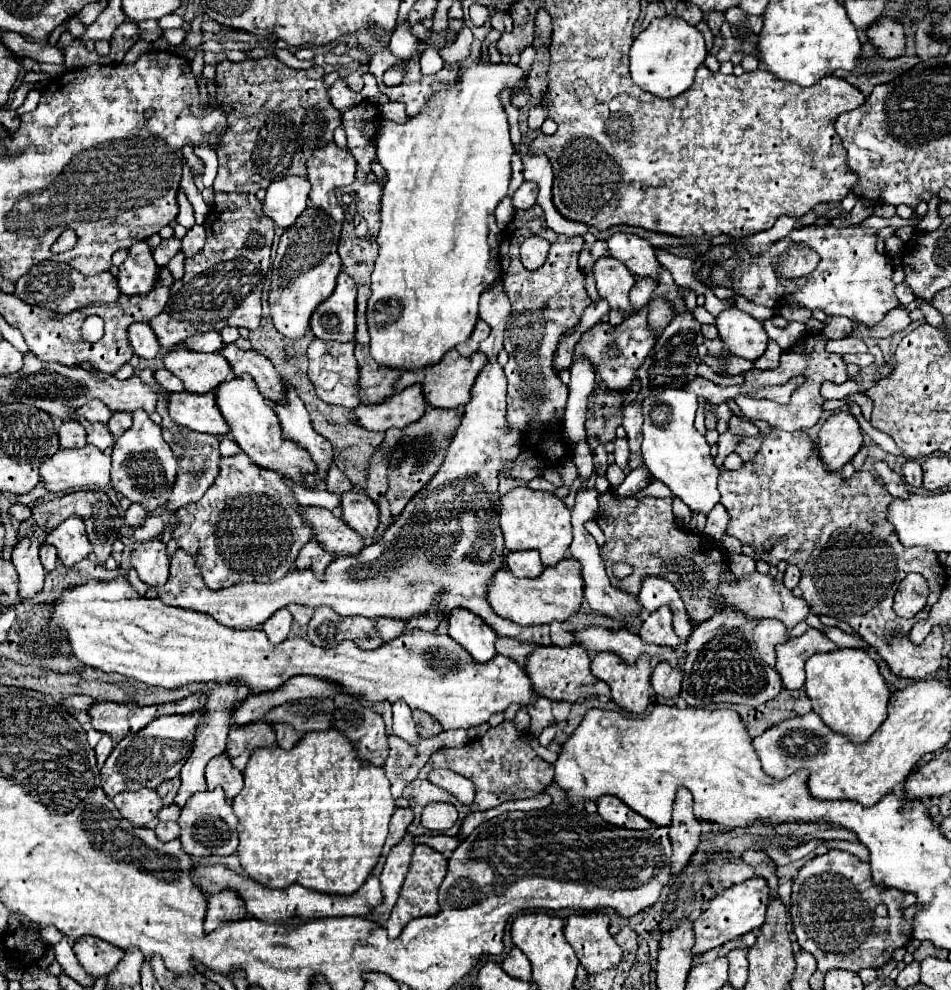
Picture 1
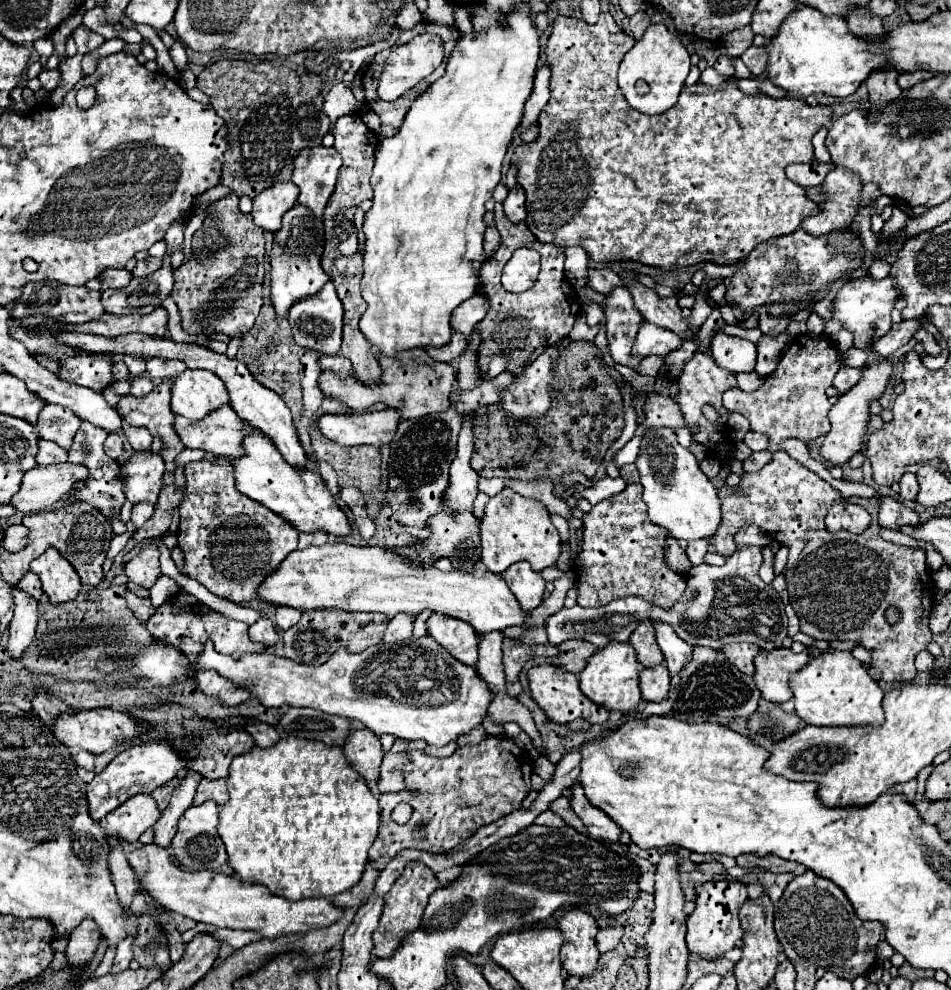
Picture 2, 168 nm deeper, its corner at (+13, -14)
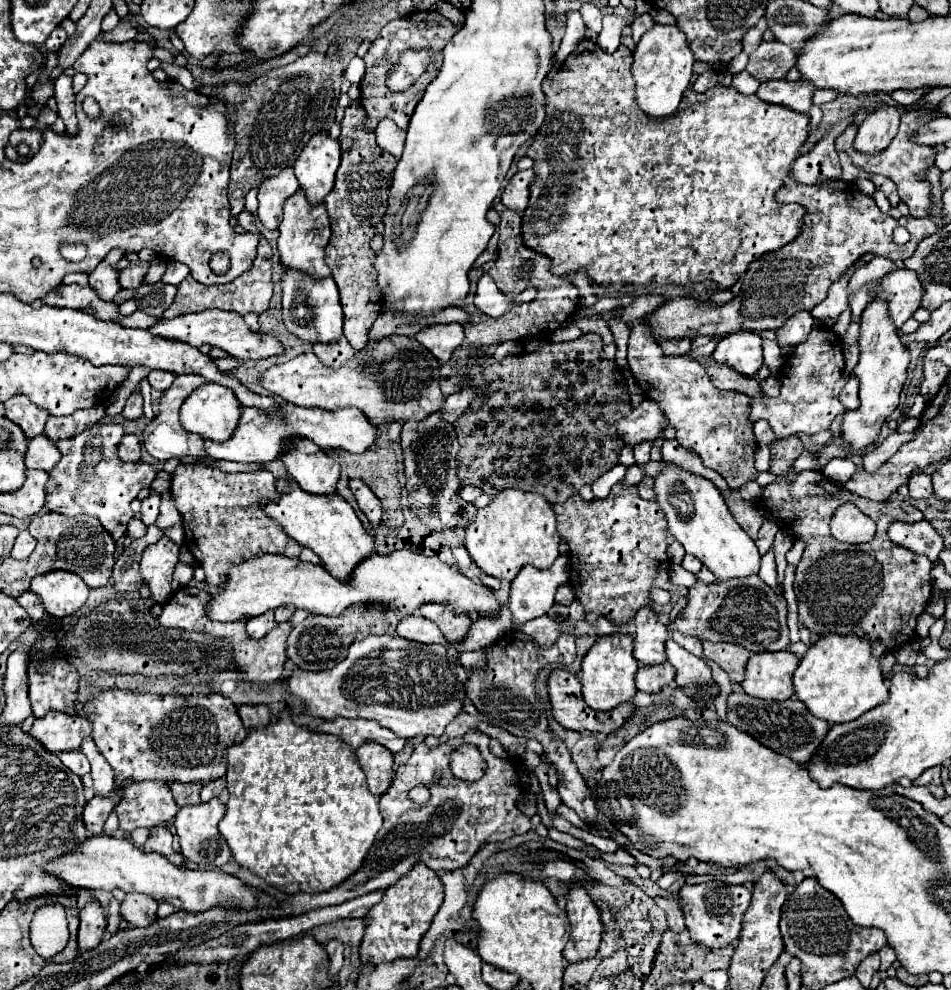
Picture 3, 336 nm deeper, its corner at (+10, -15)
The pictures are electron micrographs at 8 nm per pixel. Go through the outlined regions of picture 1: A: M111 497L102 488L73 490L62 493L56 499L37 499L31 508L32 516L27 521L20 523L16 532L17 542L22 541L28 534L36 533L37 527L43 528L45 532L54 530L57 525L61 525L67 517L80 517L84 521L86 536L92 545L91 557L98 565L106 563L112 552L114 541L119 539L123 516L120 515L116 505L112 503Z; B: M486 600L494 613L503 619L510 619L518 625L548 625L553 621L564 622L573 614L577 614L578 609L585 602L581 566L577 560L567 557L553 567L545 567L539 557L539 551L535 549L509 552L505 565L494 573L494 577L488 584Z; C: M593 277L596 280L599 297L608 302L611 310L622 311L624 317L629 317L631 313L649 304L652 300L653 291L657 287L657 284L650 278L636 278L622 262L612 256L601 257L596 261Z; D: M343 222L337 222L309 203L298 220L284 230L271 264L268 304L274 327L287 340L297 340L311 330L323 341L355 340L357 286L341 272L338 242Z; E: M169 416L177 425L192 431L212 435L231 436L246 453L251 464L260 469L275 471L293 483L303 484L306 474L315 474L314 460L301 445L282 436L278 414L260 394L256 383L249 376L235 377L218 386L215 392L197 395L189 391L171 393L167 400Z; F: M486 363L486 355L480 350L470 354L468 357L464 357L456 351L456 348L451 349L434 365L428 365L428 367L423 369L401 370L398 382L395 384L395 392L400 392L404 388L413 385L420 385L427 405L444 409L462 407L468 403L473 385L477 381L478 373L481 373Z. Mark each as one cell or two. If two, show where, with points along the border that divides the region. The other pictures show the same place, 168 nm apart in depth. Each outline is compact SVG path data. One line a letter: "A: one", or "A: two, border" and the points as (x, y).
A: one
B: two, border (504, 565), (518, 577), (535, 577), (545, 567)
C: two, border (637, 278), (628, 293), (629, 302), (634, 311)
D: two, border (340, 271), (336, 277), (333, 290), (311, 313), (309, 329)
E: two, border (215, 392), (214, 399), (223, 419), (229, 427), (230, 434)
F: one

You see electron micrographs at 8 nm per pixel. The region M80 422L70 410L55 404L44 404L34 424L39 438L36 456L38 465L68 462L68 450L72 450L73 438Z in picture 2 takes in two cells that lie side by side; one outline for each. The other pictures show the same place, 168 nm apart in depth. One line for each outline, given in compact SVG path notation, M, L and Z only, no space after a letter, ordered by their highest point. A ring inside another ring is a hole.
M44 404L34 424L38 438L57 443L62 449L72 450L73 438L80 427L79 418L70 410L55 404Z
M39 438L38 453L36 461L38 465L52 465L68 462L68 450L57 446L57 443L49 442Z

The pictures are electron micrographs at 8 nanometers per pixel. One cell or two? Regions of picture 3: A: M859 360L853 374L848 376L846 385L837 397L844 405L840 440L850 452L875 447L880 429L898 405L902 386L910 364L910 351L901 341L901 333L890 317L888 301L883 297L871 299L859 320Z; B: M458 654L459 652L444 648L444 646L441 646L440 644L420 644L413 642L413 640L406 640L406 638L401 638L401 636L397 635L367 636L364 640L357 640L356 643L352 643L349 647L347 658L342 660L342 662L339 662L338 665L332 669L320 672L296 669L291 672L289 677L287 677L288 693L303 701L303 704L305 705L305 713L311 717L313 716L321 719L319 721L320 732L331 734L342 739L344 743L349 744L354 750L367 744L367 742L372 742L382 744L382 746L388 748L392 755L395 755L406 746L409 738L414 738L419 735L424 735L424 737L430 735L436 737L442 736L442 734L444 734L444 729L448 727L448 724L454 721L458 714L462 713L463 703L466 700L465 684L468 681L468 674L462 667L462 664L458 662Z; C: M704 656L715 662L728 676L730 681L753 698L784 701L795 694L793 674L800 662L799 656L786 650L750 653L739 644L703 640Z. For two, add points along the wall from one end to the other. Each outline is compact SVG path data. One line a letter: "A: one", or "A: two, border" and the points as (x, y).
A: two, border (852, 375), (858, 381), (859, 405), (855, 409), (845, 411)
B: two, border (321, 719), (334, 719), (336, 717), (371, 719), (406, 741)
C: two, border (751, 653), (744, 664), (743, 679), (736, 684)

